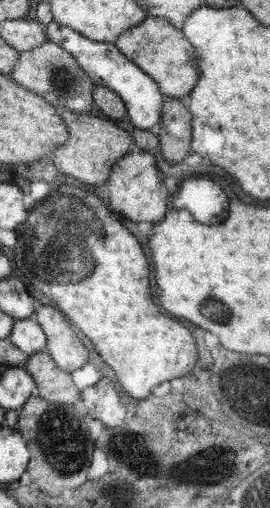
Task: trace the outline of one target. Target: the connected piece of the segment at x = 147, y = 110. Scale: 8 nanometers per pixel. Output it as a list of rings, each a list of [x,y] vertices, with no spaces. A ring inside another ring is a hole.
[[[51,20],[44,26],[46,40],[58,44],[77,60],[81,70],[87,74],[97,87],[111,90],[123,101],[126,116],[131,124],[141,130],[156,131],[161,120],[161,105],[163,96],[159,93],[158,86],[140,68],[137,68],[114,43],[98,43],[81,36],[73,29],[57,24]]]

